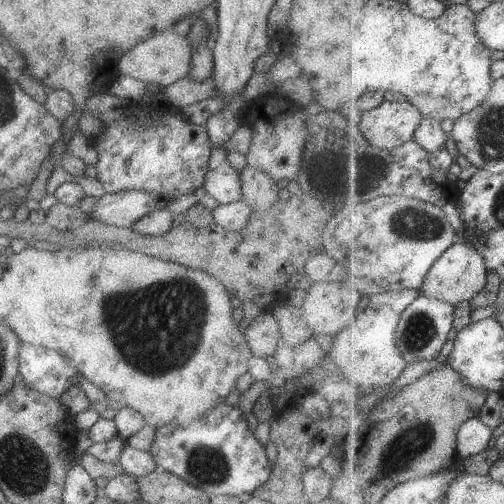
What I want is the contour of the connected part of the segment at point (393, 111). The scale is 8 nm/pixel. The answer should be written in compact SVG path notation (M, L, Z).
M386 101L359 120L365 138L376 147L395 150L416 138L425 115L411 101Z

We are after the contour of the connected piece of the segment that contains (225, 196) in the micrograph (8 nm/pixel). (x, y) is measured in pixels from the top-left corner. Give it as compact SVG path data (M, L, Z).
M222 147L212 148L203 186L219 205L243 200L239 172L230 165L227 151Z

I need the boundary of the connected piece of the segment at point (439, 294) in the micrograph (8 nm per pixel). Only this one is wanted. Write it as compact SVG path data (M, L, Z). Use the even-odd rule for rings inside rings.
M458 240L450 250L444 254L441 260L432 268L426 283L422 286L423 295L438 298L450 302L454 306L462 302L470 302L488 286L488 262L482 256L482 252L476 248L476 244Z

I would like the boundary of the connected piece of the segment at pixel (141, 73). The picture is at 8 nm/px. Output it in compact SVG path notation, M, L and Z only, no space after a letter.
M176 26L166 28L146 40L142 40L126 52L117 65L117 73L130 76L146 85L169 86L188 77L191 68L192 42L187 36L178 34Z

